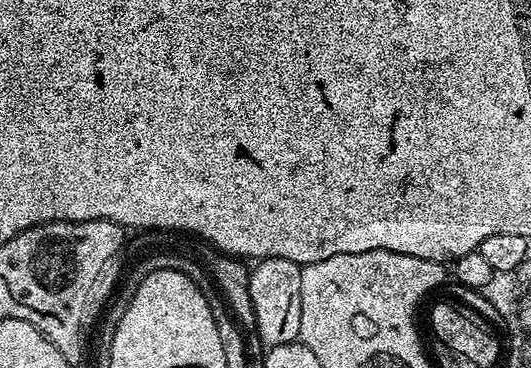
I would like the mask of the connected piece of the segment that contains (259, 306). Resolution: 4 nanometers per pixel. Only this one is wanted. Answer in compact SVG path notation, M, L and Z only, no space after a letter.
M266 258L257 260L250 268L250 302L254 302L254 318L256 319L255 335L260 337L261 345L273 348L283 344L291 344L300 335L302 322L302 274L301 265L290 262L286 258Z

